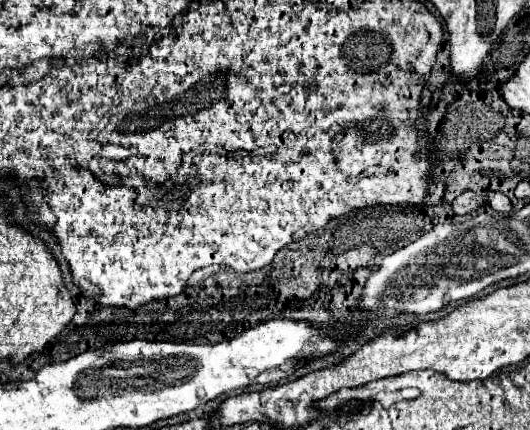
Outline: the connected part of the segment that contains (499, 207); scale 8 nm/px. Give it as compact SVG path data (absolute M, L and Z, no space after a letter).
M489 193L489 205L499 213L511 213L513 211L509 197L503 193Z

